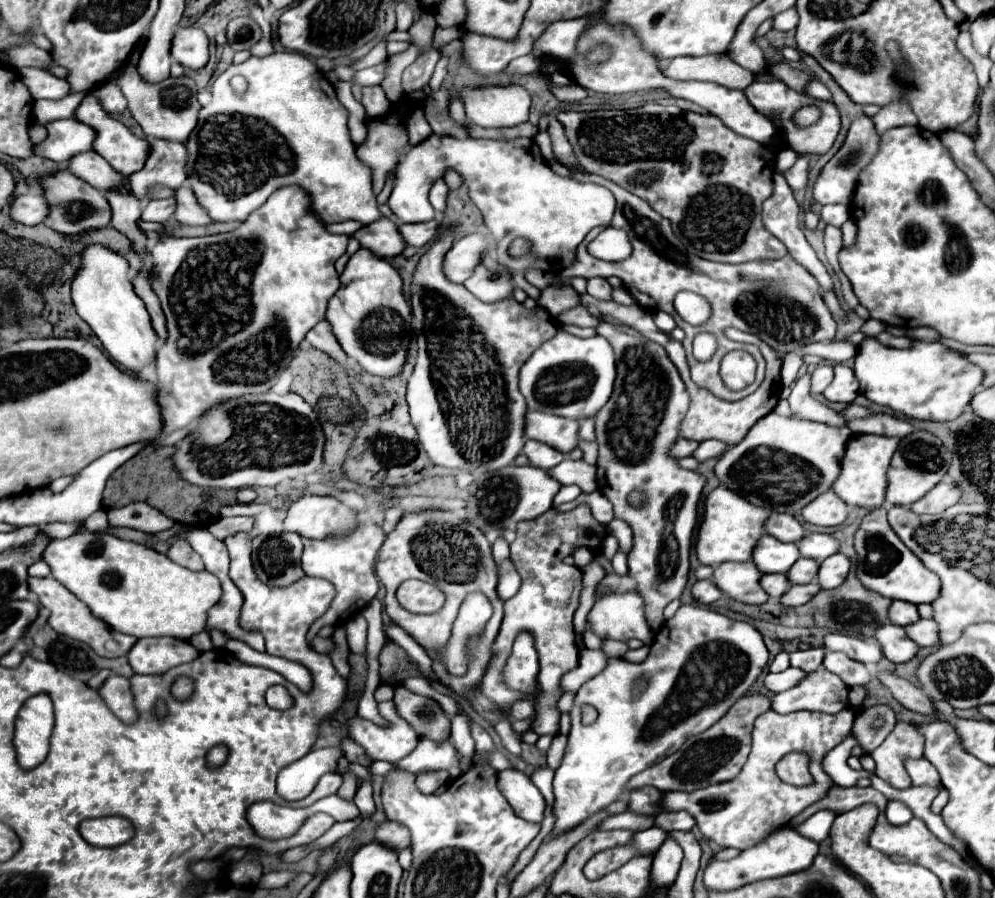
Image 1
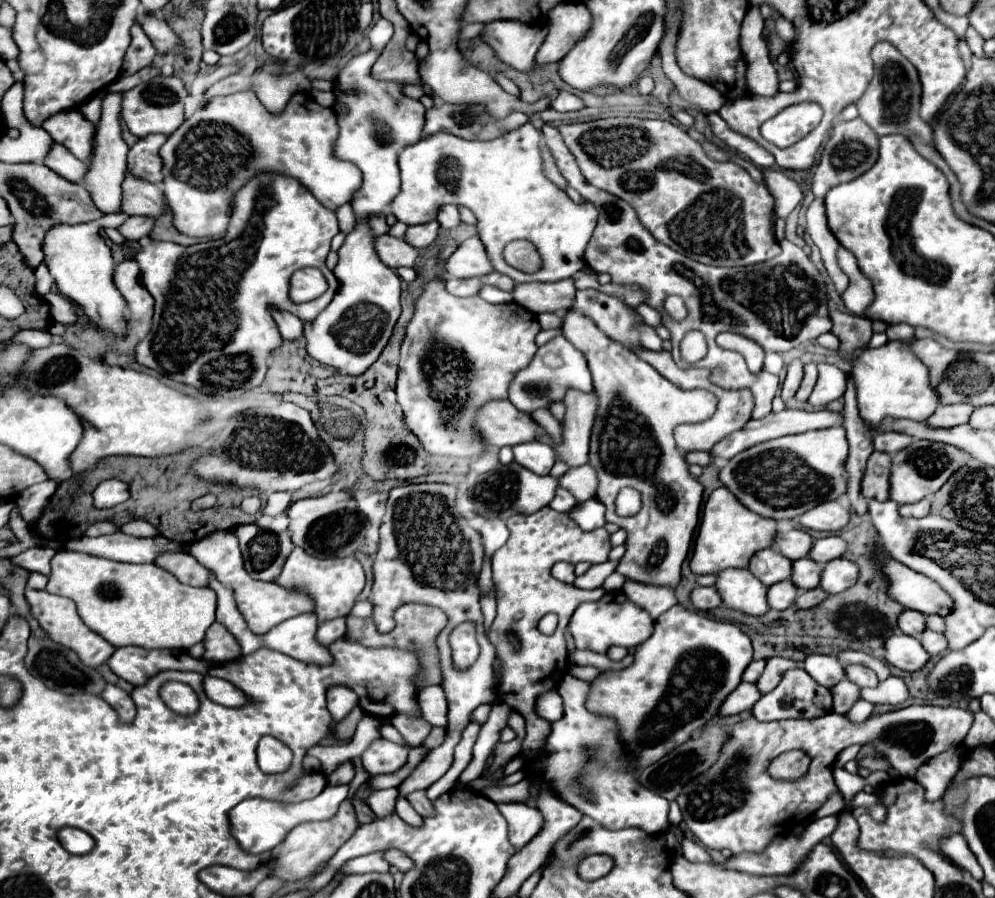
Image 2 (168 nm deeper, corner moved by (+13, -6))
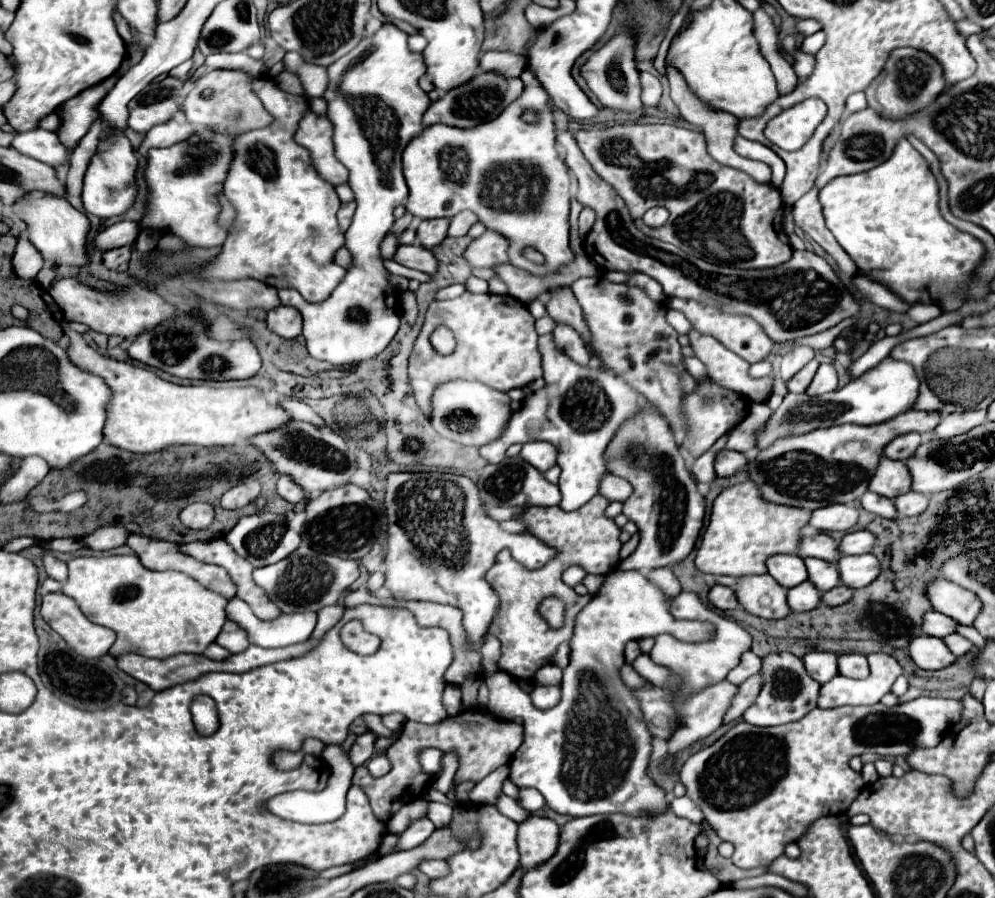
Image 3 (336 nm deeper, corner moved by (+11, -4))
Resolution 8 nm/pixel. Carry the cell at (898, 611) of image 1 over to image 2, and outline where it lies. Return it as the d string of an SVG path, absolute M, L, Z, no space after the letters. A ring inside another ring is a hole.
M904 610L898 618L898 626L908 636L918 636L926 630L926 614L916 610Z

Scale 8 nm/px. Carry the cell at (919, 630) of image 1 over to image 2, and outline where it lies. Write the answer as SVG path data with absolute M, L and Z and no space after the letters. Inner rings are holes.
M926 630L926 632L922 632L918 638L920 638L922 646L924 646L932 656L942 654L942 652L948 650L948 640L944 638L944 634L938 634L938 632Z

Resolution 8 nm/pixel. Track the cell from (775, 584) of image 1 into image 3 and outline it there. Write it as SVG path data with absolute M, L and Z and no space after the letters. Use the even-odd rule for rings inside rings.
M806 580L806 582L790 588L786 594L786 600L794 612L804 612L804 610L816 608L820 604L820 592L814 588L814 584L810 584Z

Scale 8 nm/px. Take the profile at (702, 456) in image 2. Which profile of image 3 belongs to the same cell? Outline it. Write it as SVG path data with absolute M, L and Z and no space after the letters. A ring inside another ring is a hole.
M720 450L716 454L716 462L714 462L714 468L716 468L716 474L718 476L732 476L736 470L744 468L746 466L746 456L740 454L740 452L732 452L732 450Z

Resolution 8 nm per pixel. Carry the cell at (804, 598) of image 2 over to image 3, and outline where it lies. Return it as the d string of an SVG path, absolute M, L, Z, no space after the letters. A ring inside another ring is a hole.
M838 586L838 588L832 588L828 592L822 592L822 604L826 606L838 606L838 604L844 604L846 600L850 600L852 596L852 588L846 588L846 586Z

